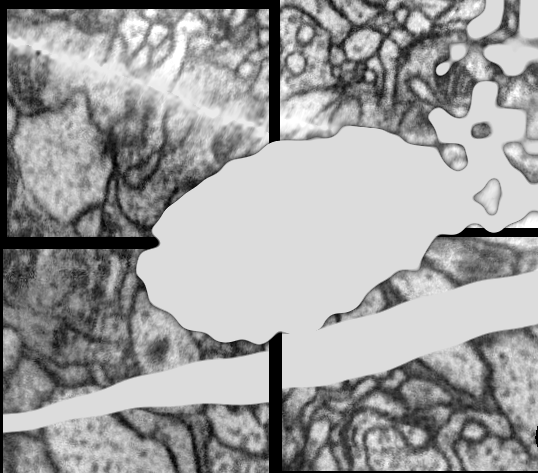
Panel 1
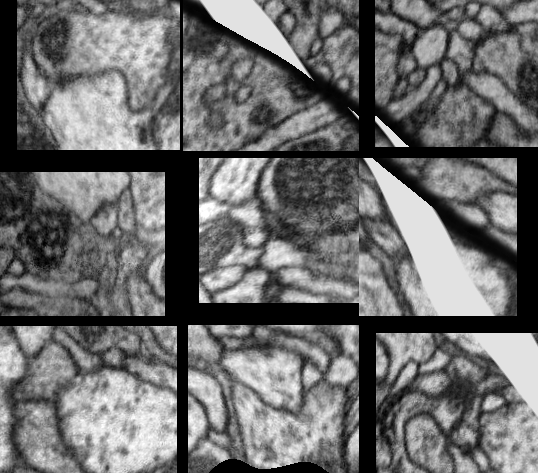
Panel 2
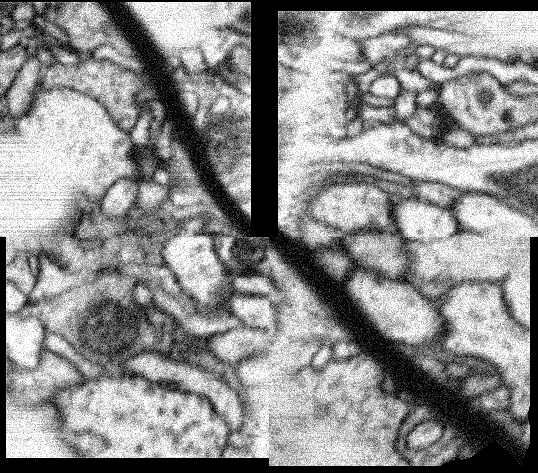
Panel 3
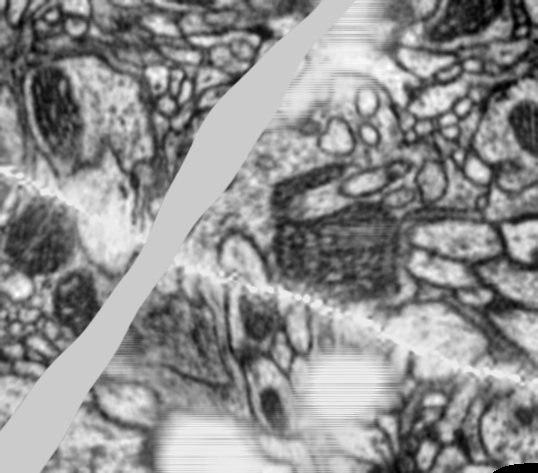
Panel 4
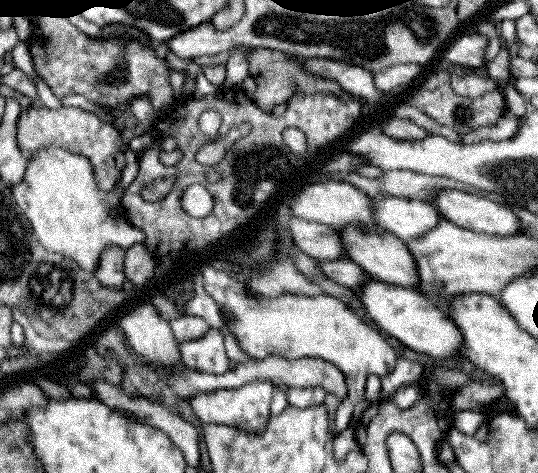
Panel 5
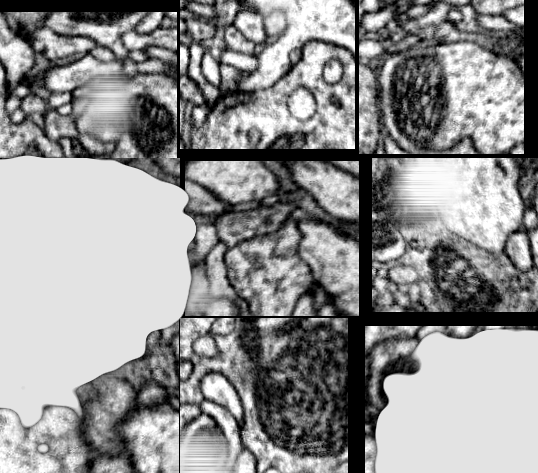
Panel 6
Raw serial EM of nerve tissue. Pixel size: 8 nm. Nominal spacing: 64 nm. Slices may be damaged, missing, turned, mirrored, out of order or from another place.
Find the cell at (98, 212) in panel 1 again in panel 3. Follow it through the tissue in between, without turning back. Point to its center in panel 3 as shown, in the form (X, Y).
(120, 197)

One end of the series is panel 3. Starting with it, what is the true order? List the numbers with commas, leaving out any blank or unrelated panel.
3, 5, 2, 1, 4, 6

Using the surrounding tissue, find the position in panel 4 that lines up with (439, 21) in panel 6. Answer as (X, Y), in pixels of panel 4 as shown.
(64, 28)

